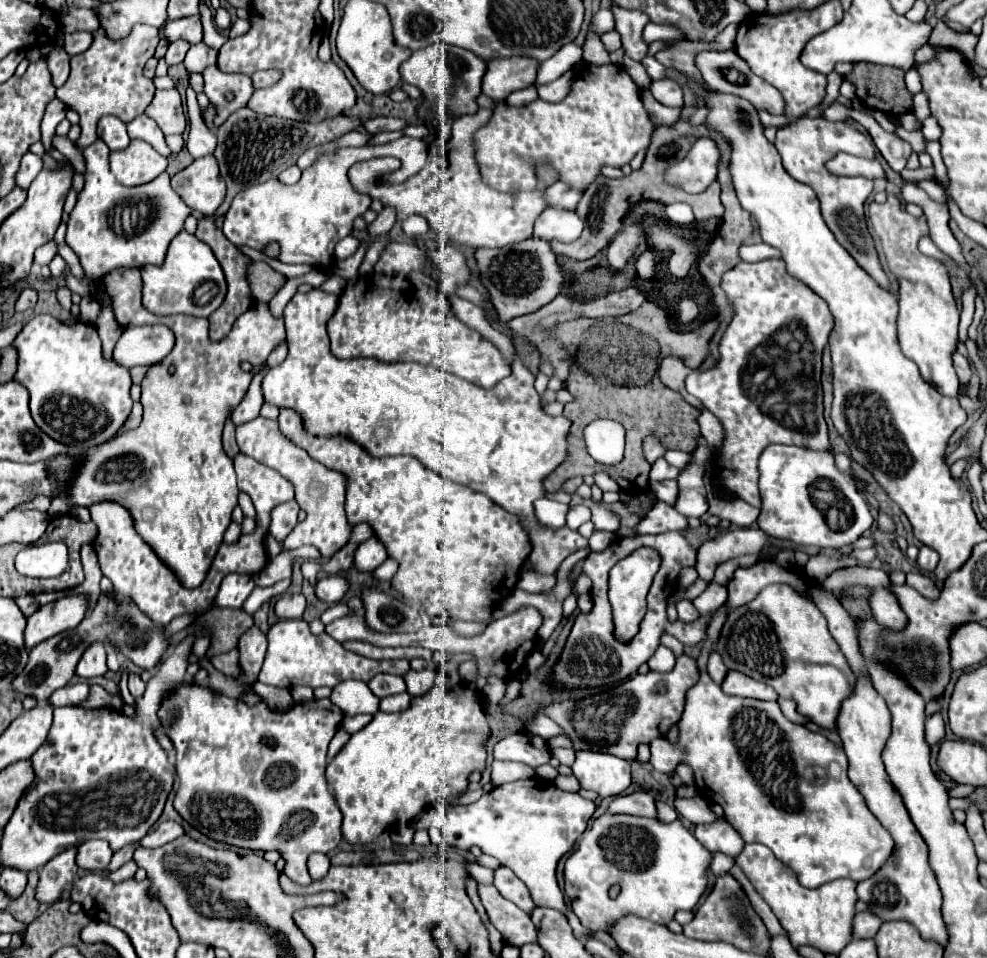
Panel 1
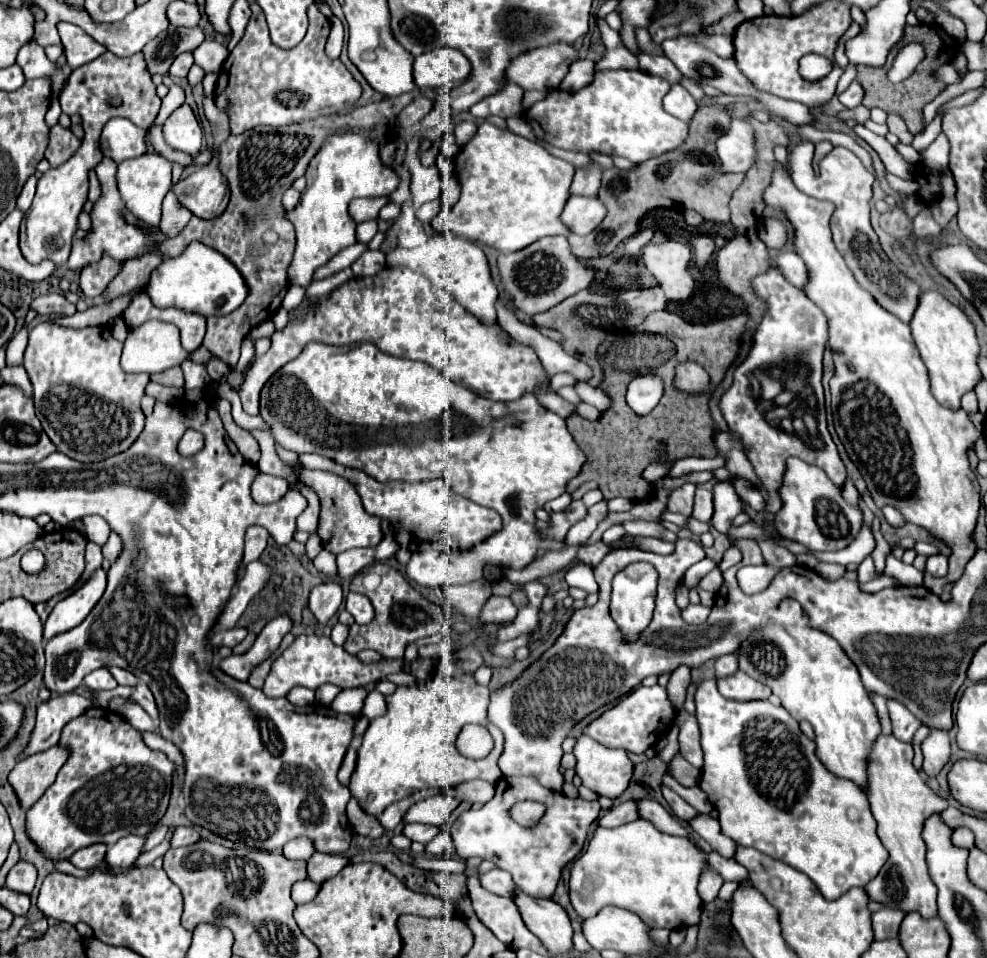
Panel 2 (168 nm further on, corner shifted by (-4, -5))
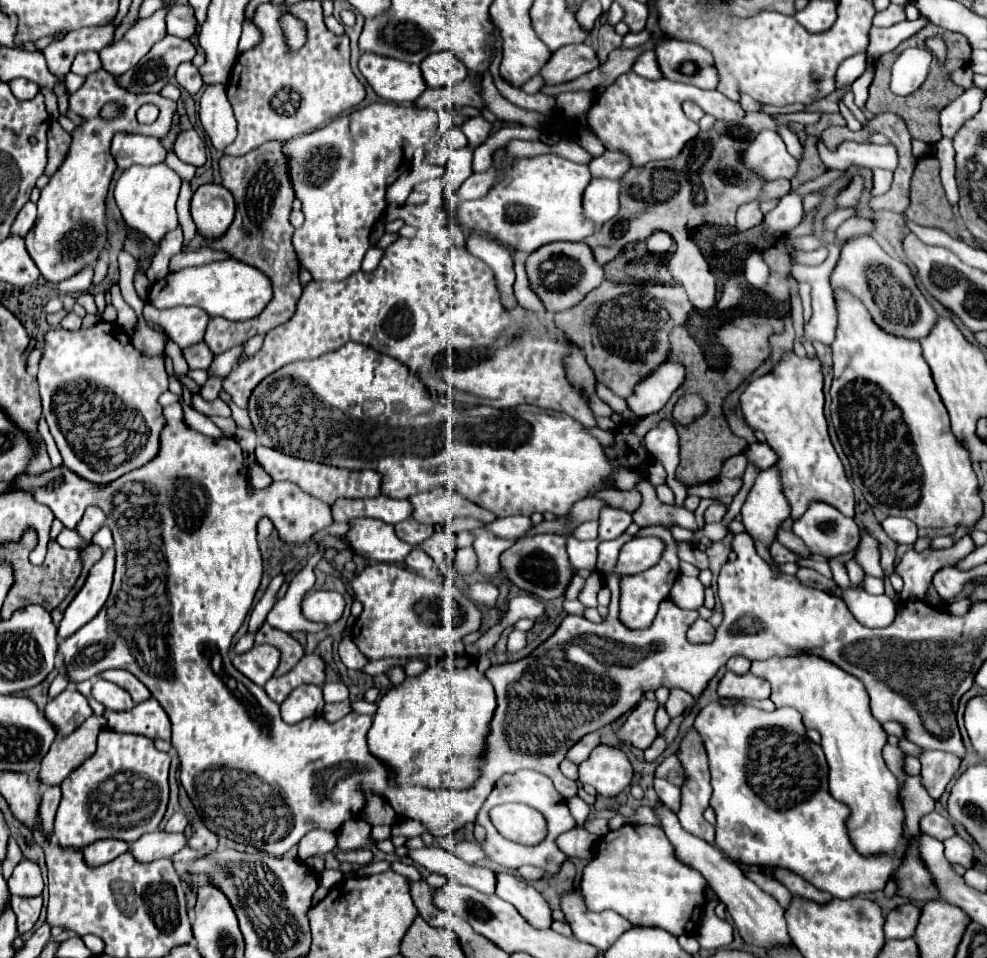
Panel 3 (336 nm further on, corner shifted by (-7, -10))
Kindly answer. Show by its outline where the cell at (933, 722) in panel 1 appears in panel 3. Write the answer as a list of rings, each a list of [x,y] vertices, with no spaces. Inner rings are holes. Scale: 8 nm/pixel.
[[[923,751],[921,753],[921,777],[927,793],[933,799],[939,799],[959,769],[961,759],[945,751]]]

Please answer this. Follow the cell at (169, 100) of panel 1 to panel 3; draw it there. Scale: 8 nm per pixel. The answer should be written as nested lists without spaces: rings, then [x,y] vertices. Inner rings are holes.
[[[187,129],[187,131],[179,133],[179,137],[175,141],[175,153],[181,161],[191,163],[195,167],[201,167],[207,161],[205,143],[201,141],[201,137],[197,135],[195,129]]]

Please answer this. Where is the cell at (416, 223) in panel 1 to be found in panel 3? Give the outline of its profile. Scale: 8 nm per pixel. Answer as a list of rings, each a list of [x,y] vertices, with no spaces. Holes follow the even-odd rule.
[[[489,169],[485,173],[477,173],[477,175],[471,175],[457,191],[445,191],[445,211],[453,211],[457,203],[461,201],[467,201],[467,199],[479,199],[483,197],[489,187],[493,185],[495,181],[495,173]]]

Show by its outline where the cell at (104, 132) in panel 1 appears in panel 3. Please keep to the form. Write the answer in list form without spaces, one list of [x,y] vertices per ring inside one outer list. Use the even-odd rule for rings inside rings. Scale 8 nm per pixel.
[[[119,131],[119,135],[115,135],[115,139],[111,141],[111,155],[115,157],[117,167],[123,171],[123,169],[131,167],[133,163],[137,163],[137,165],[155,165],[155,163],[161,163],[165,159],[165,149],[161,147],[161,141],[155,139],[155,137],[127,135],[125,131]]]

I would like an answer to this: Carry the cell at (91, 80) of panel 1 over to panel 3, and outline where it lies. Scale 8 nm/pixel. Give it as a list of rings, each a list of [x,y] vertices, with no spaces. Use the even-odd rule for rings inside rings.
[[[99,69],[87,75],[83,87],[69,97],[69,109],[77,115],[83,115],[85,123],[73,131],[73,143],[69,147],[67,159],[51,177],[51,181],[41,189],[35,227],[25,235],[25,245],[31,259],[39,267],[41,275],[51,283],[59,283],[81,271],[85,265],[93,265],[105,245],[105,197],[113,171],[117,169],[109,153],[113,135],[117,131],[129,131],[161,139],[171,127],[171,117],[177,107],[175,101],[165,99],[159,93],[131,95],[123,91],[123,87],[119,87],[117,79],[117,75],[113,77]],[[107,101],[121,103],[125,107],[123,115],[113,121],[101,119],[99,111]],[[143,103],[155,103],[159,107],[159,117],[151,125],[141,125],[135,119],[135,111]]]

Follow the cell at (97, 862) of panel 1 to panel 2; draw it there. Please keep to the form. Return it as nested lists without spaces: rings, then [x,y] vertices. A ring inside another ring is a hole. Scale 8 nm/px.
[[[124,836],[124,838],[120,838],[116,844],[112,844],[108,848],[106,862],[110,866],[116,866],[116,868],[132,866],[138,860],[138,856],[142,854],[144,842],[146,842],[144,836]]]

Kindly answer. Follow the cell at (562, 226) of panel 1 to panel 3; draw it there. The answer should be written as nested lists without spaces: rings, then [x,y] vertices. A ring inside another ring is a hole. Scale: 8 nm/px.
[[[593,179],[583,193],[583,211],[595,223],[595,229],[613,219],[619,211],[619,181]]]

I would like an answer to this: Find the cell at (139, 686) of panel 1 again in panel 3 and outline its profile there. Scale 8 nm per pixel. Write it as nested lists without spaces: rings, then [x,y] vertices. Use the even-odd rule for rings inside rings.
[[[155,699],[137,703],[131,711],[107,711],[107,725],[119,733],[139,733],[145,737],[171,737],[171,723]]]

